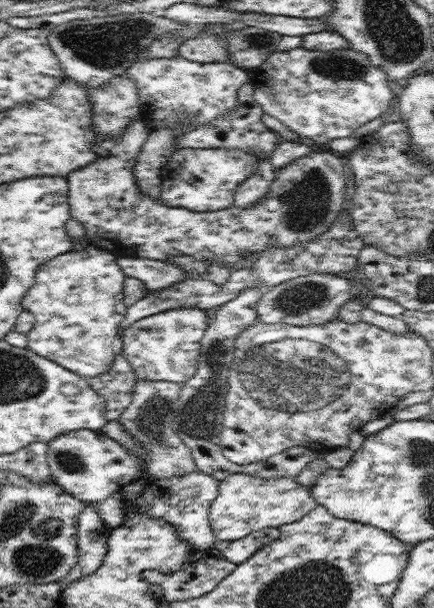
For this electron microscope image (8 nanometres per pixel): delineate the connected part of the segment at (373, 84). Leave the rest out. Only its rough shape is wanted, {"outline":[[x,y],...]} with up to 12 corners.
{"outline":[[350,47],[276,50],[254,102],[300,140],[357,135],[396,90]]}

